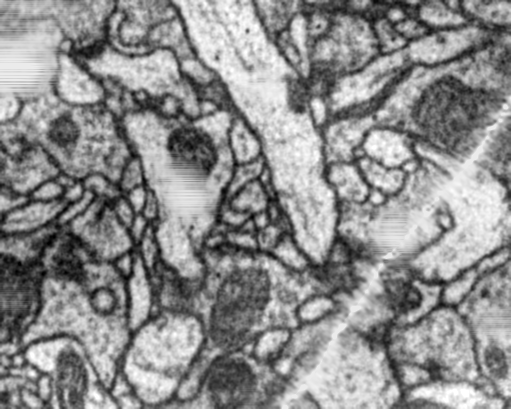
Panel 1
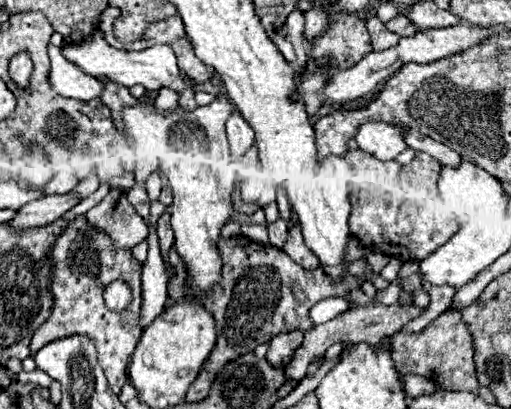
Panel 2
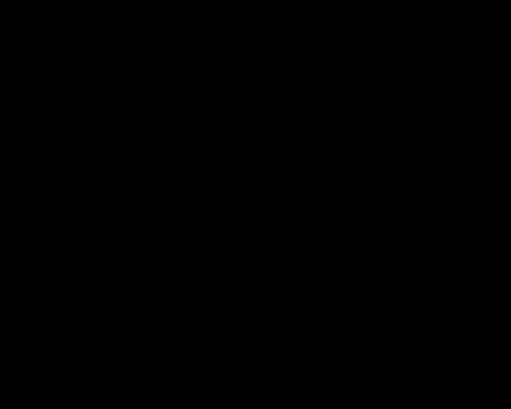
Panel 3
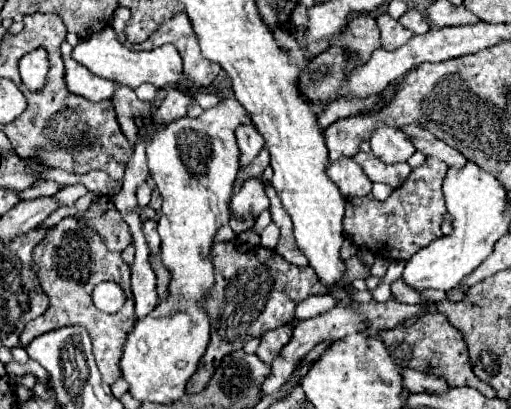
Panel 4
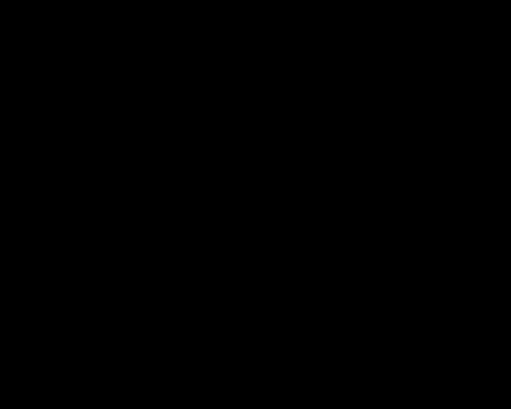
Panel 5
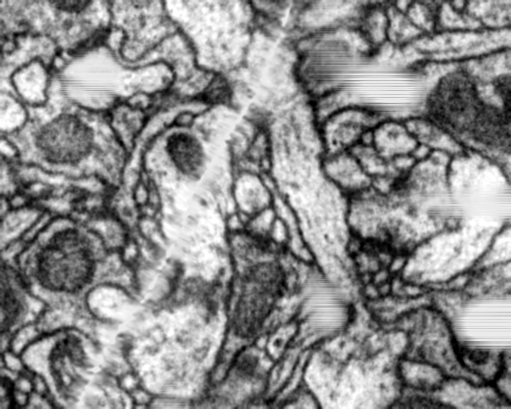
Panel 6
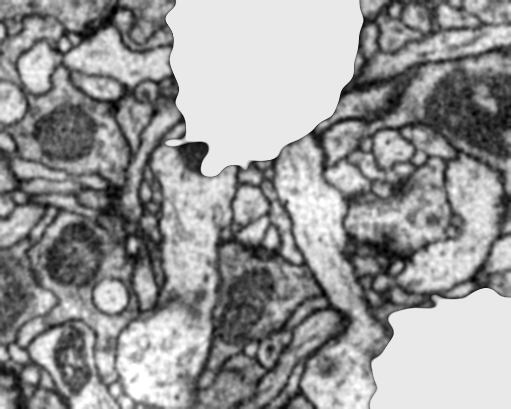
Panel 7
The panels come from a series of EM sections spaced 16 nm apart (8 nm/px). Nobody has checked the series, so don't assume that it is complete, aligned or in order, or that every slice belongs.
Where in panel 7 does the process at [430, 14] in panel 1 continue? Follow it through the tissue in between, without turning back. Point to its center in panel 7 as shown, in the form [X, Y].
[448, 18]

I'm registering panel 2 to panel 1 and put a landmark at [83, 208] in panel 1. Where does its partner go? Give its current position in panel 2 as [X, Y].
[99, 199]

